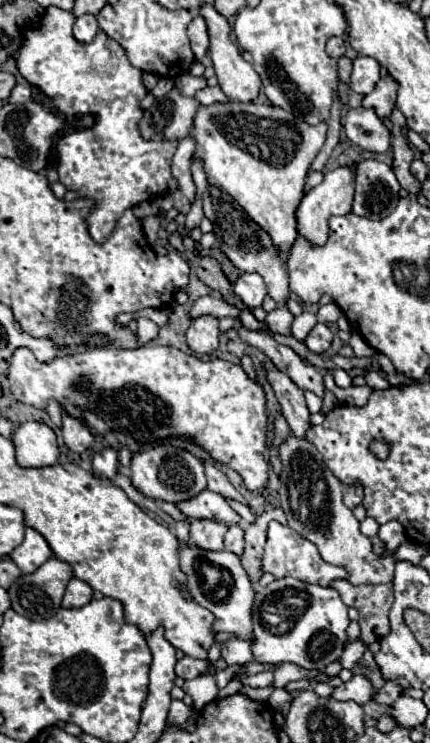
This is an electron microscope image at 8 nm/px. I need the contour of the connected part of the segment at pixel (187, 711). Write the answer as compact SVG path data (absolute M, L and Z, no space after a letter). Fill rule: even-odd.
M173 700L171 702L171 708L169 708L169 724L173 724L173 726L181 726L183 722L187 722L187 718L193 714L193 710L191 710L191 706L187 706L187 704L183 704L181 700Z

